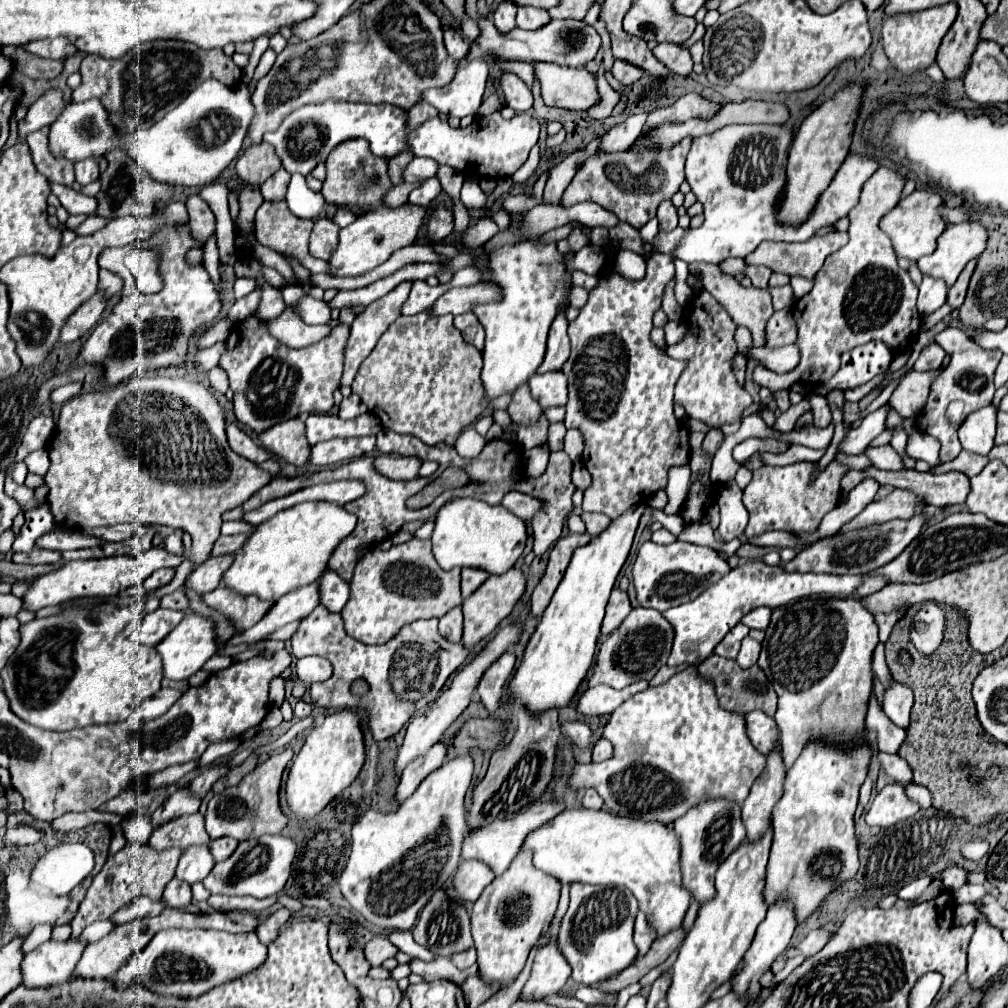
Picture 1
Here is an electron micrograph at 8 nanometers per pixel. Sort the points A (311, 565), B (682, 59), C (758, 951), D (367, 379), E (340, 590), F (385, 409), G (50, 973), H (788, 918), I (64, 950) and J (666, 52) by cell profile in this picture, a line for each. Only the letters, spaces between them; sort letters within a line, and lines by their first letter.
A
B J
C H
D F
E
G I

